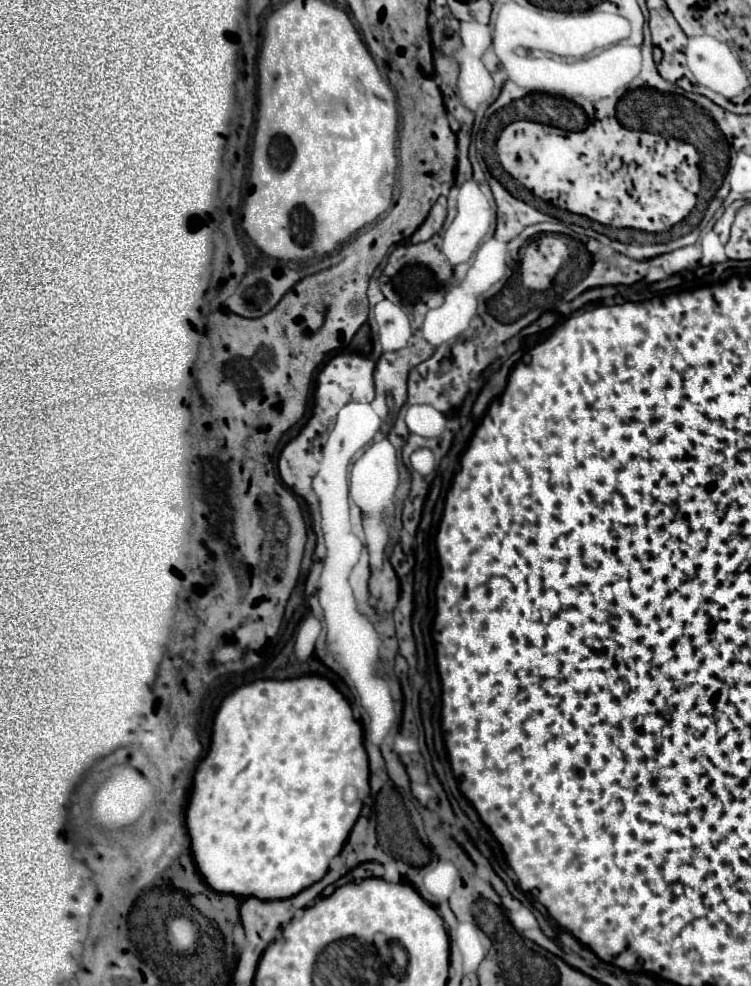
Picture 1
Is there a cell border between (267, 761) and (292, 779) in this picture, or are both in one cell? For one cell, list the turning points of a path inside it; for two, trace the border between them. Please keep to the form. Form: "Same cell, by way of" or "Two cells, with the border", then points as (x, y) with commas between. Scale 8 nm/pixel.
Same cell, by way of (281, 769)

